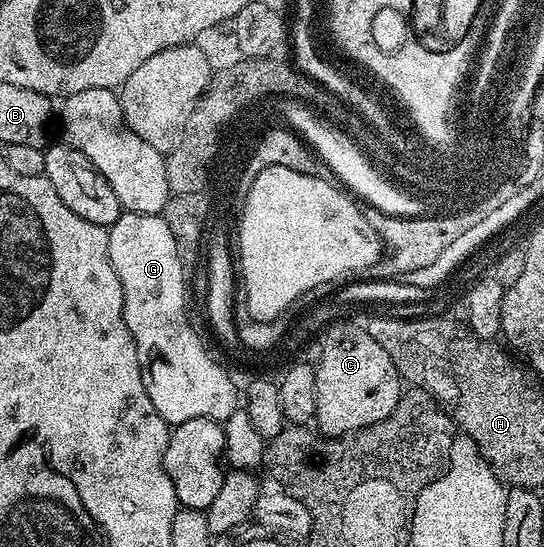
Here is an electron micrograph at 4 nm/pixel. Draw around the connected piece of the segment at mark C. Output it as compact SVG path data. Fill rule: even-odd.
M342 326L342 330L332 331L327 345L318 354L317 409L313 420L318 434L324 437L350 435L393 412L401 392L400 373L389 353L380 350L376 342L351 327Z

